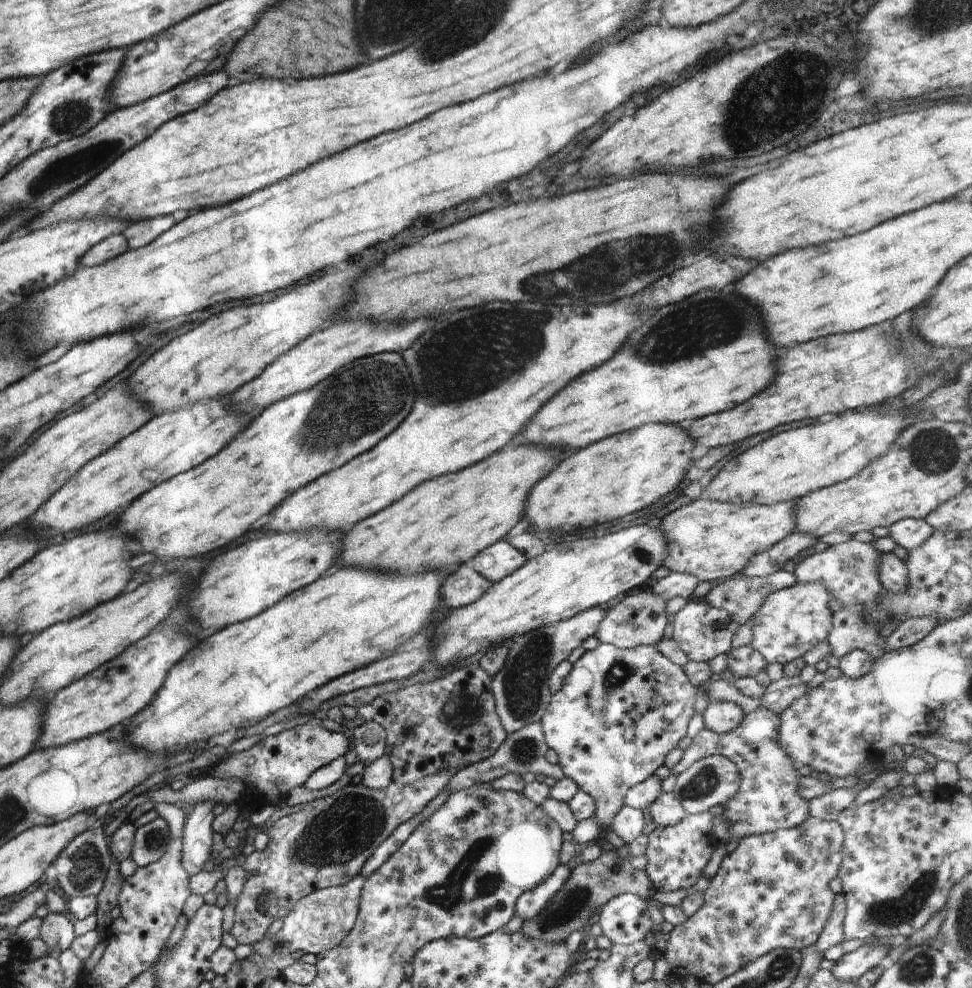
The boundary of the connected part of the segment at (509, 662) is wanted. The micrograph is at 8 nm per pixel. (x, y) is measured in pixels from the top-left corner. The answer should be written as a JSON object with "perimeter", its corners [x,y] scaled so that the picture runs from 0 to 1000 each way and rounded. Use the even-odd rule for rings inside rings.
{"perimeter":[[[609,614],[571,633],[530,643],[527,654],[523,657],[521,670],[516,678],[507,684],[504,694],[511,724],[522,743],[538,735],[557,731],[568,703],[565,697],[566,683],[586,664],[591,656],[599,654],[603,646],[612,643],[622,620],[621,615]]]}

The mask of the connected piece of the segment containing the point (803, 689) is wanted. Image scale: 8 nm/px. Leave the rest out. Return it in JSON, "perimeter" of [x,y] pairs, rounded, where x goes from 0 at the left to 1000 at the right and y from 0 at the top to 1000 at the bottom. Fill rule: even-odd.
{"perimeter":[[[821,684],[805,685],[787,696],[787,701],[781,710],[784,717],[801,724],[833,698],[835,695],[832,694],[832,691],[825,690]]]}

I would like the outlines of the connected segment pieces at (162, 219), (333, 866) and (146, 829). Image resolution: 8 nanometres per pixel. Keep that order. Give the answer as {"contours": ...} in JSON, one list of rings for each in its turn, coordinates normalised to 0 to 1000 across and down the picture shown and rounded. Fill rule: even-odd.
{"contours":[[[[177,218],[154,220],[134,225],[126,237],[130,240],[133,251],[141,252],[154,247],[179,228]]],[[[464,776],[461,780],[437,785],[415,797],[409,797],[409,794],[403,790],[396,799],[384,799],[373,793],[359,793],[344,804],[324,809],[311,820],[294,825],[277,836],[277,852],[274,858],[259,862],[249,874],[249,879],[255,883],[255,889],[246,911],[242,913],[241,936],[237,941],[239,947],[246,955],[260,956],[270,951],[282,931],[291,930],[300,921],[307,910],[335,898],[352,897],[360,893],[370,885],[372,877],[383,866],[387,857],[391,856],[408,836],[433,823],[439,814],[457,800],[467,781]]],[[[163,826],[156,832],[141,837],[135,869],[143,878],[152,877],[170,863],[174,850],[173,833]]]]}

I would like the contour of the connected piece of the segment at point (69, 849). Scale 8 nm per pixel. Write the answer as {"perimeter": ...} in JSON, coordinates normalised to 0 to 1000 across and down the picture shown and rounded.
{"perimeter":[[[92,836],[92,839],[79,844],[55,872],[59,881],[58,890],[70,907],[100,907],[105,901],[113,873],[117,870],[111,855],[112,849],[105,837],[98,839]]]}

